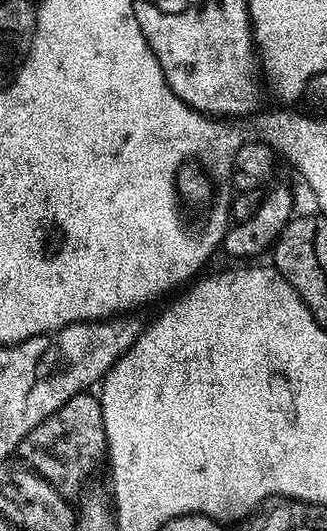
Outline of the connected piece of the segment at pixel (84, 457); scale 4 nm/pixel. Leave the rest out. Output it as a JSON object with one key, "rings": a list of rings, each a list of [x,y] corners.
{"rings":[[[89,390],[72,396],[62,408],[39,422],[39,426],[35,426],[35,430],[23,438],[19,456],[37,475],[44,476],[60,496],[77,496],[83,486],[73,484],[73,472],[79,473],[83,481],[88,481],[89,471],[107,456],[107,425],[100,399]]]}

